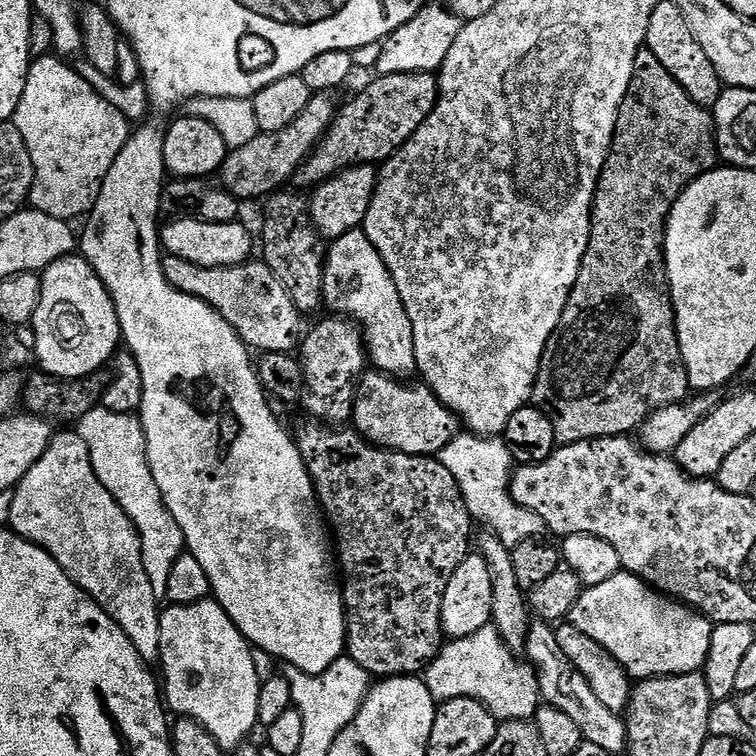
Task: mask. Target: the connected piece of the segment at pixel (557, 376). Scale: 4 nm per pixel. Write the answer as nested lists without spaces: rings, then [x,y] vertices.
[[[648,47],[641,48],[638,58],[634,58],[634,74],[630,78],[630,90],[622,102],[616,119],[616,129],[612,135],[612,150],[606,158],[596,187],[596,197],[592,203],[592,236],[588,239],[588,249],[582,258],[578,278],[570,290],[566,310],[554,334],[546,342],[546,350],[542,354],[542,362],[536,375],[536,384],[532,387],[531,403],[541,408],[550,418],[557,445],[577,444],[583,440],[597,440],[603,436],[635,433],[651,412],[689,399],[688,375],[678,346],[676,321],[672,314],[672,297],[668,295],[668,281],[664,274],[664,226],[668,222],[672,203],[678,199],[680,193],[699,176],[712,171],[717,164],[716,124],[712,121],[711,111],[705,105],[694,102],[688,97],[686,90],[682,90],[680,83],[658,62],[658,58],[654,58],[654,54]]]

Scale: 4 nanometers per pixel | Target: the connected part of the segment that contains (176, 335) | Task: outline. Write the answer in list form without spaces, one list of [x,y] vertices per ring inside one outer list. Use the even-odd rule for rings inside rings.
[[[140,128],[131,133],[122,146],[118,158],[114,162],[112,172],[128,171],[128,180],[104,180],[100,187],[100,193],[95,206],[87,213],[88,225],[84,228],[84,236],[79,237],[78,248],[90,267],[96,271],[96,277],[106,286],[110,298],[114,302],[114,310],[118,314],[120,323],[120,335],[123,343],[128,344],[131,359],[135,360],[138,370],[142,374],[142,402],[138,409],[140,424],[146,434],[146,450],[150,470],[154,474],[154,482],[158,482],[158,490],[170,510],[174,514],[174,520],[184,532],[184,541],[187,551],[206,570],[206,578],[210,578],[212,596],[217,604],[226,610],[226,614],[238,626],[238,630],[245,636],[253,649],[269,652],[277,656],[290,668],[297,668],[306,674],[322,674],[340,659],[346,652],[346,621],[344,618],[344,594],[342,584],[338,576],[338,556],[330,543],[330,528],[322,515],[319,500],[316,499],[316,487],[308,473],[308,467],[297,447],[293,433],[287,432],[280,425],[278,417],[272,413],[273,405],[266,395],[260,379],[256,373],[253,353],[247,344],[241,340],[240,335],[206,302],[194,298],[190,294],[182,294],[174,286],[168,284],[164,276],[164,261],[162,259],[162,245],[160,242],[160,228],[156,219],[161,219],[160,195],[164,192],[166,173],[164,171],[164,132],[156,128]]]

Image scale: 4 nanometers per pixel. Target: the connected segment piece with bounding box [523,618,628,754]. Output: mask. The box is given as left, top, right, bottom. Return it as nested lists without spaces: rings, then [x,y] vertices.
[[[539,618],[533,619],[528,625],[528,641],[525,642],[523,651],[528,652],[526,660],[535,671],[545,705],[562,710],[562,714],[570,718],[576,718],[585,741],[593,743],[594,746],[600,746],[611,754],[623,753],[627,749],[628,730],[622,723],[621,717],[615,712],[606,710],[606,706],[598,702],[594,690],[590,690],[590,682],[586,682],[586,678],[578,674],[570,658],[562,654],[562,646],[558,646],[558,638],[551,623]]]

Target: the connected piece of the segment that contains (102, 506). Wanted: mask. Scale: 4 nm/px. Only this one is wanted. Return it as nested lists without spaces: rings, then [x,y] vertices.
[[[79,431],[55,433],[42,458],[30,466],[12,492],[8,519],[13,532],[45,548],[80,589],[99,604],[101,610],[134,642],[134,650],[149,666],[159,665],[162,634],[161,605],[150,586],[142,562],[142,542],[134,522],[102,486],[90,462],[90,450]]]

